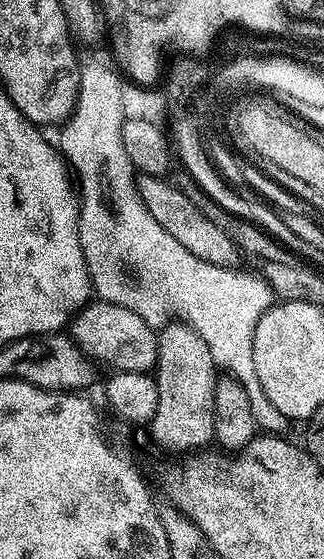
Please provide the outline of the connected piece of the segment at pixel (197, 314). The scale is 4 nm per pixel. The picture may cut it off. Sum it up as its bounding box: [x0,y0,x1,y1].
[59,59,291,436]

